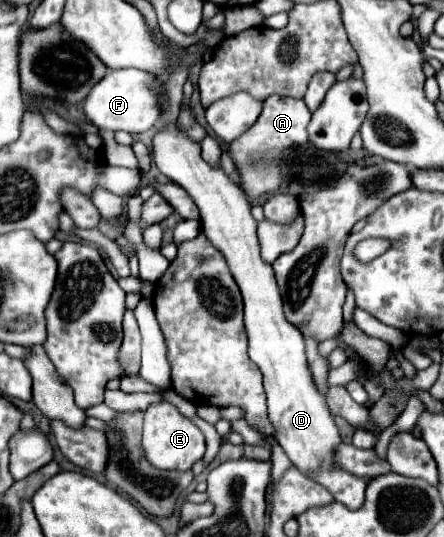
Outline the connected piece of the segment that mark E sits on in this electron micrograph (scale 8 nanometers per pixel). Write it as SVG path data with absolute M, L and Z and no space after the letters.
M166 400L150 404L144 412L144 438L142 446L150 464L162 470L188 470L192 464L204 456L206 442L202 430L186 416L178 412L178 408Z

